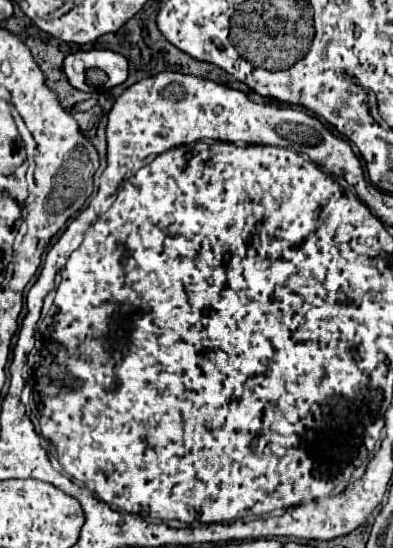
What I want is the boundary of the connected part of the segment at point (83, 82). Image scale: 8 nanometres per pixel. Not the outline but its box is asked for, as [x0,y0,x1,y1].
[63,49,129,91]

